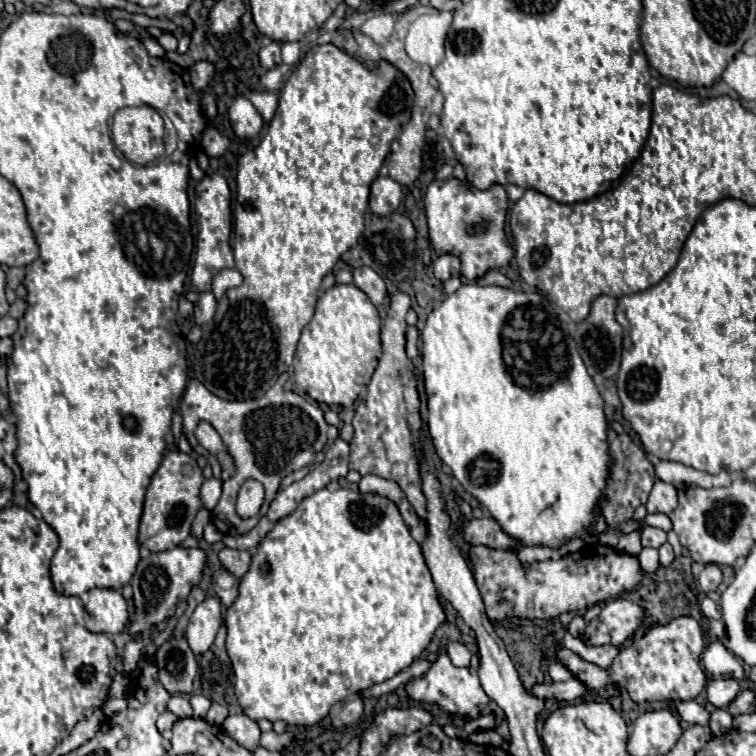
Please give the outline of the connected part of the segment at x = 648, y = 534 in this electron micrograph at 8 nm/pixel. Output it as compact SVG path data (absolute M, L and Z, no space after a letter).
M646 526L642 530L642 546L652 546L652 548L660 548L666 542L666 532L660 528L652 528Z

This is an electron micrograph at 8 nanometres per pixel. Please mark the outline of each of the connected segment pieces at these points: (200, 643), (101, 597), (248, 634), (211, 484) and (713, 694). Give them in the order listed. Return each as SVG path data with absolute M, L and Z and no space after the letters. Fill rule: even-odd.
M206 596L206 600L196 606L186 628L186 640L196 656L204 654L212 646L220 624L222 624L222 604L214 596Z
M94 588L88 592L84 620L90 632L102 632L108 636L120 634L129 620L128 604L118 590Z
M322 488L314 492L312 496L304 498L298 508L280 520L272 532L260 542L258 550L252 556L252 566L248 574L240 580L240 594L238 600L226 610L226 628L228 628L228 638L226 638L226 650L232 660L232 668L236 674L236 684L234 684L234 694L238 698L240 708L244 710L246 716L252 720L266 718L270 722L284 720L290 726L314 726L322 718L328 716L330 708L344 700L348 694L356 694L372 684L384 682L398 674L400 670L408 668L420 654L426 650L430 644L436 628L444 622L444 610L438 602L436 588L430 576L430 570L424 562L422 550L418 542L410 536L408 526L404 524L396 504L392 504L388 498L378 496L378 494L362 494L358 490L350 488L338 488L338 490L328 490Z
M210 478L202 484L202 490L200 490L200 498L204 502L204 508L212 510L220 498L220 492L222 492L222 482L216 480L216 478Z
M712 678L706 686L708 702L712 702L716 708L728 708L728 704L738 696L740 686L734 678Z

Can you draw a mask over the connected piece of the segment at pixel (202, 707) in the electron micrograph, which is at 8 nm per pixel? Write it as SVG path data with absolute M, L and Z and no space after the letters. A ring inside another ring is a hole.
M190 696L190 704L192 704L192 710L194 710L194 716L204 718L212 702L208 698L204 698L204 696Z

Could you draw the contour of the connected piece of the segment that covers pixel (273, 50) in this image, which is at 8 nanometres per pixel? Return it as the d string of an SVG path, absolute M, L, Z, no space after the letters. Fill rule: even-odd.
M278 42L266 44L266 46L258 52L258 58L260 58L260 66L262 66L264 70L270 70L270 68L282 64L282 60L280 60L280 44L278 44Z

